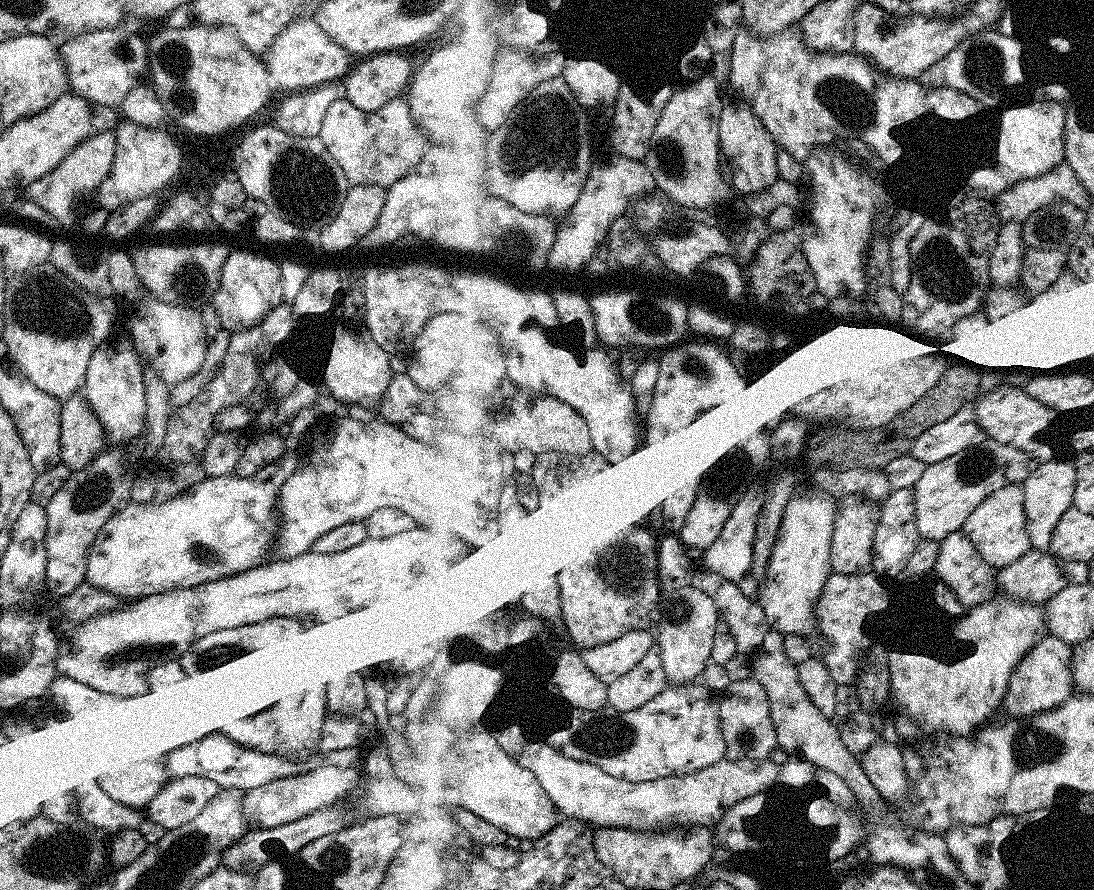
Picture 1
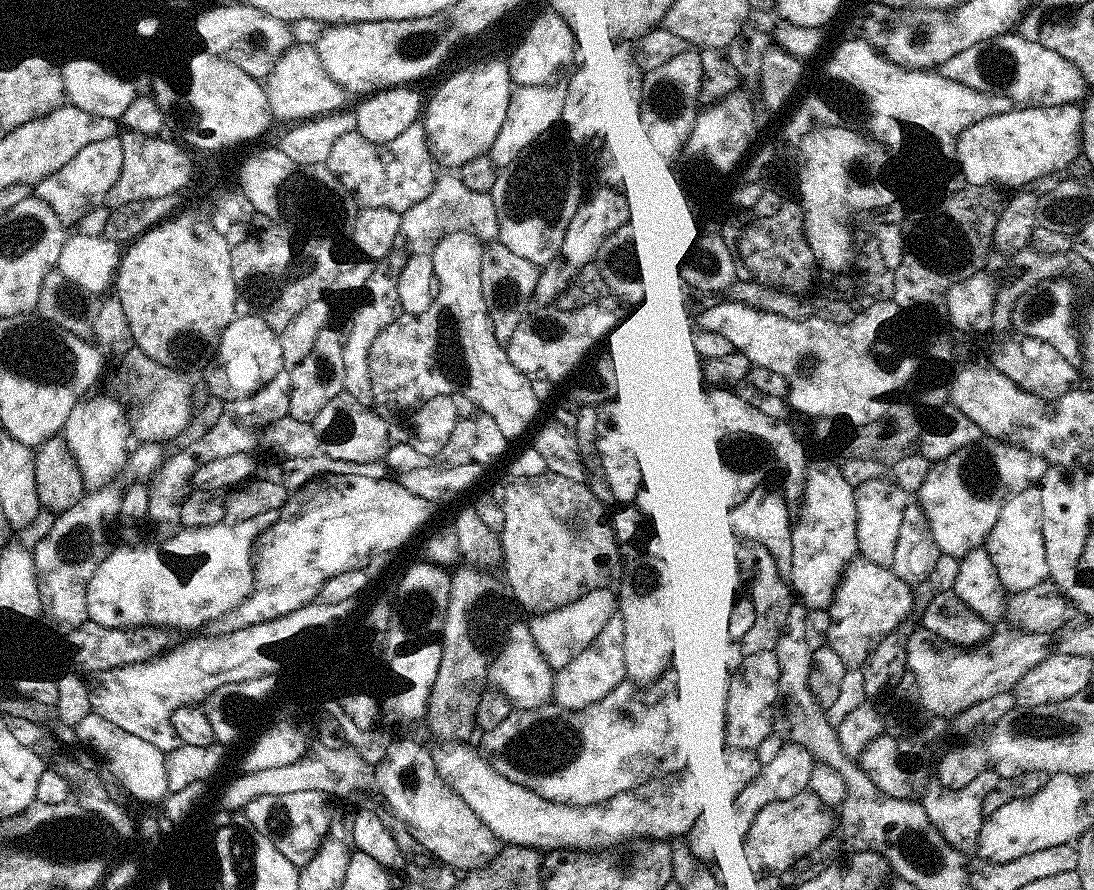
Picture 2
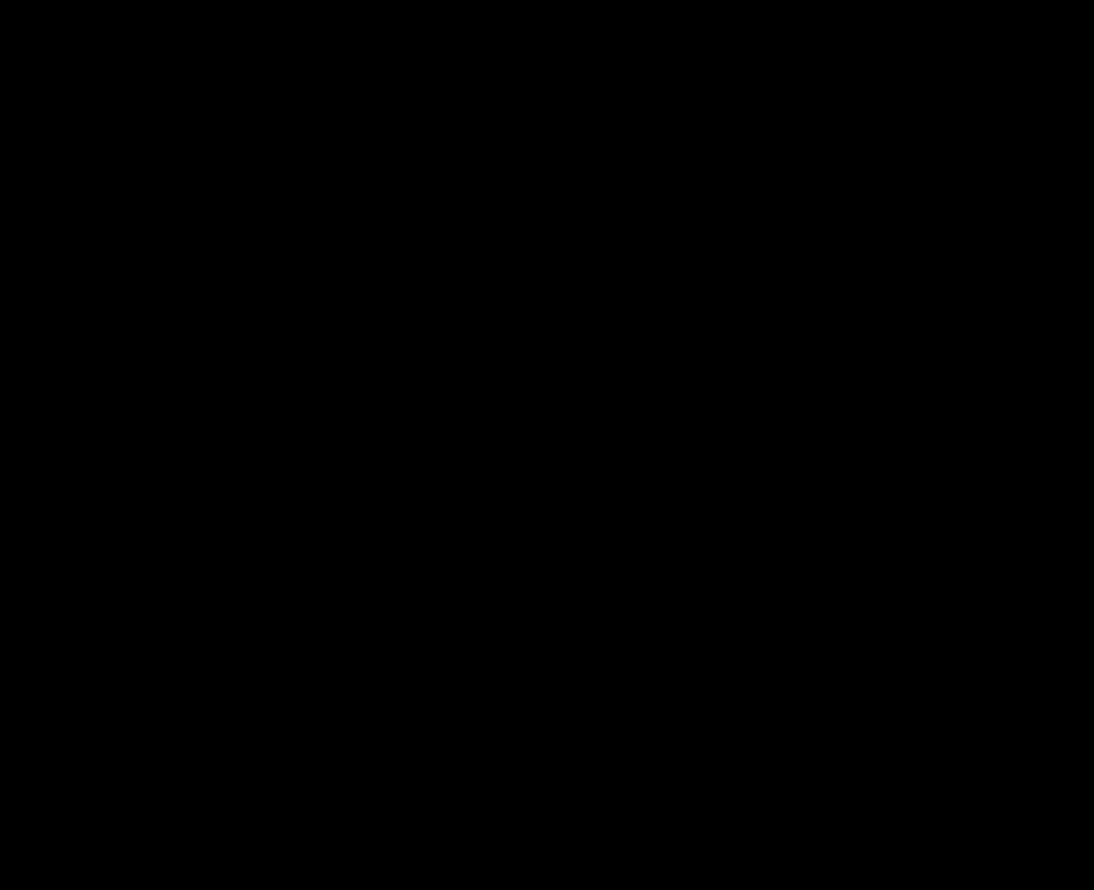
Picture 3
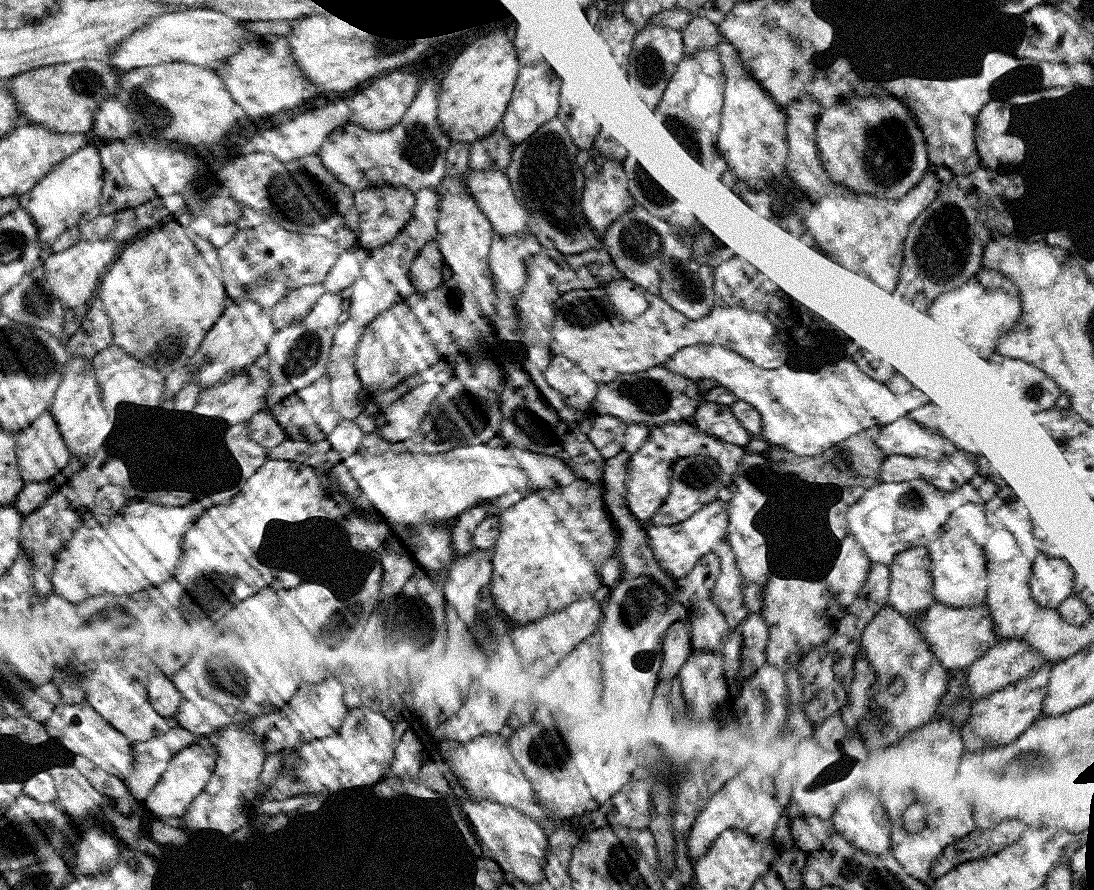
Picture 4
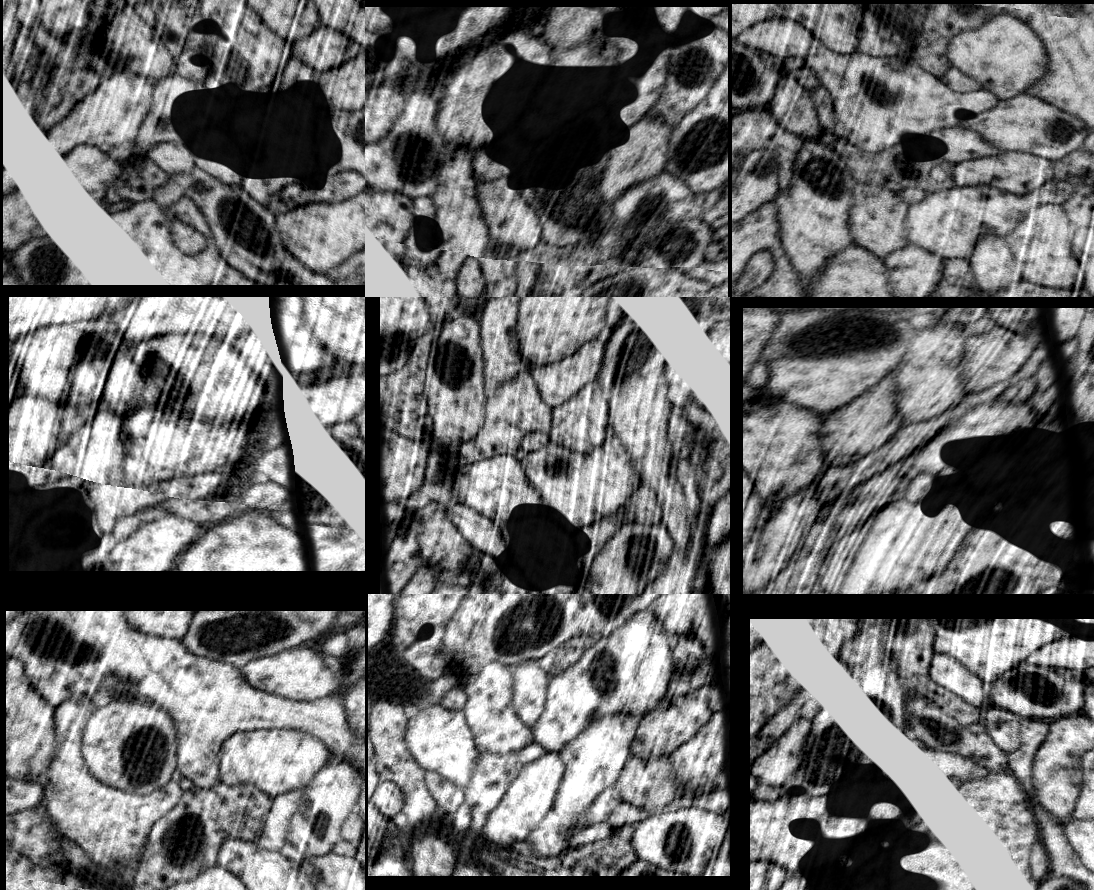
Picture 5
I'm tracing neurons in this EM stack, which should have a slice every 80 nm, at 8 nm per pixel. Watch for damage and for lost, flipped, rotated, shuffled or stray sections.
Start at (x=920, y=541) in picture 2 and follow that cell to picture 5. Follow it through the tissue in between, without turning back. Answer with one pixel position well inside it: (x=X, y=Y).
(x=914, y=268)

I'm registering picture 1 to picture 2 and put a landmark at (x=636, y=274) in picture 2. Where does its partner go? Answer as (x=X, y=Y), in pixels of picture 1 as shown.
(x=663, y=240)

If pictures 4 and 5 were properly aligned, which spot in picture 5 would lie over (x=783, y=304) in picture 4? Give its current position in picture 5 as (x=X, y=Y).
(x=58, y=853)

